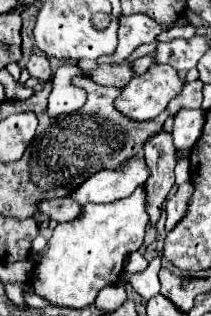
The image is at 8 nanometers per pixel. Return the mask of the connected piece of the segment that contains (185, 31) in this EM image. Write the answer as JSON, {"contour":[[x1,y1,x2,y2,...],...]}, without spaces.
{"contour":[[181,26,181,28,173,28,169,32,163,32,157,36,159,42,165,42,165,40,173,40,173,38,191,38,195,36,195,28,193,26]]}

